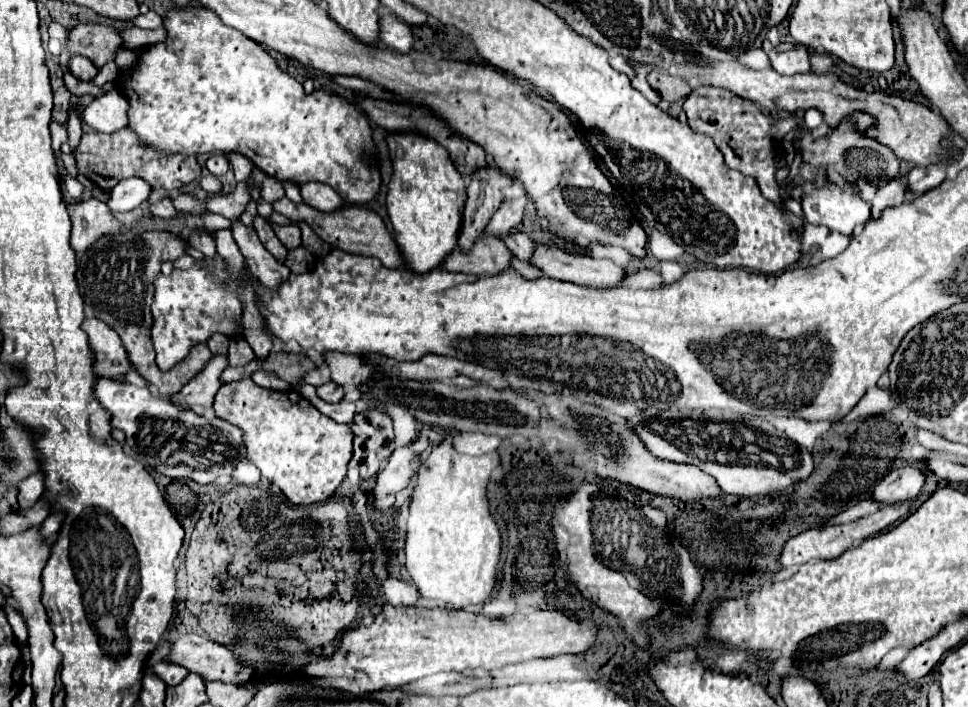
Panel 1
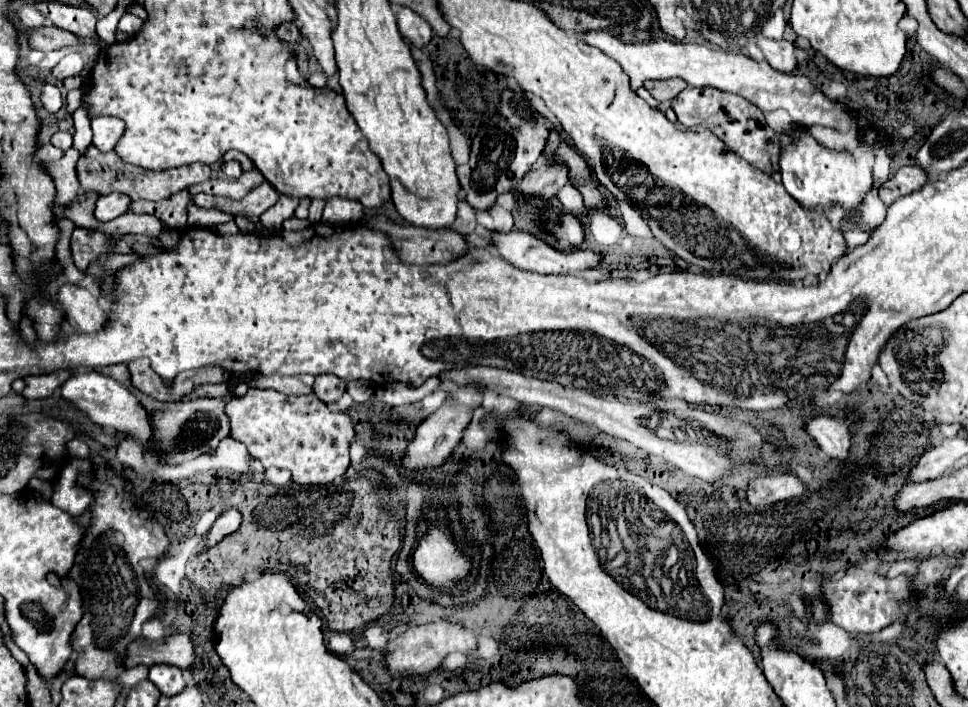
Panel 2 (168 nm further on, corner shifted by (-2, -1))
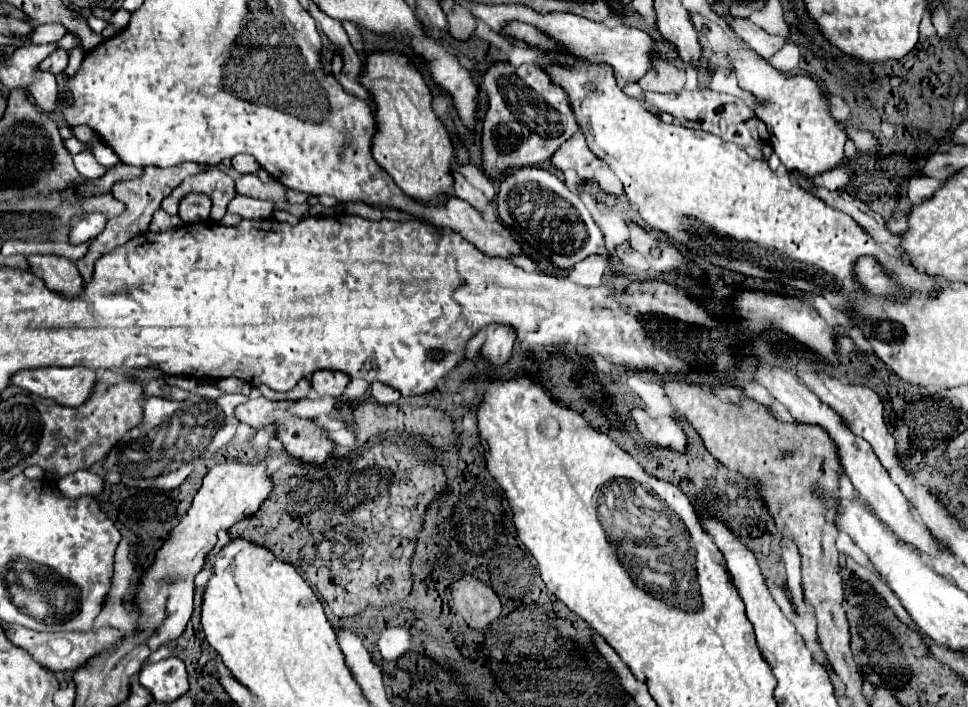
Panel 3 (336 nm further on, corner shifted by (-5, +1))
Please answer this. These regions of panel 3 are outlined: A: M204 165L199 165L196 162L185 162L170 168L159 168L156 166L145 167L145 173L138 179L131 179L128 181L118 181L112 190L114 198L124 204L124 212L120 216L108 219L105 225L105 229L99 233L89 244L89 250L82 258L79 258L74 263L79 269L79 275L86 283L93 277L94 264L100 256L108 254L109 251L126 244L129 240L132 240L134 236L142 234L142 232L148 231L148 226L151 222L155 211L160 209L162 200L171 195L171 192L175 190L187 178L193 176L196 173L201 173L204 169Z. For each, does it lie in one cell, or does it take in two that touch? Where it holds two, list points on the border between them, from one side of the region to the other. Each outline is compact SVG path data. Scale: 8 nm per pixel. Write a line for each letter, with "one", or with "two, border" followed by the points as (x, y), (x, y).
A: one

